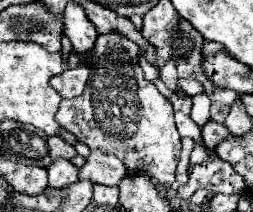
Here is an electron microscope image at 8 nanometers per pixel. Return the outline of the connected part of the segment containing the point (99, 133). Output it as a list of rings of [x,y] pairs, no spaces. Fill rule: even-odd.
[[[98,35],[90,67],[92,73],[84,93],[60,103],[58,123],[90,149],[116,155],[126,169],[148,171],[158,183],[172,185],[180,161],[180,133],[174,125],[170,101],[142,75],[138,47],[122,35]],[[114,55],[120,55],[122,63],[110,63]]]

